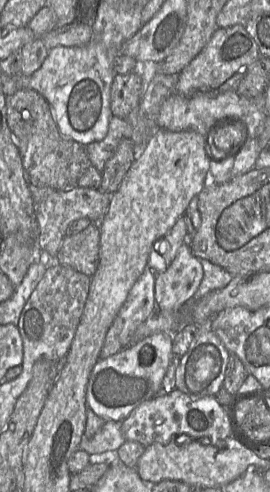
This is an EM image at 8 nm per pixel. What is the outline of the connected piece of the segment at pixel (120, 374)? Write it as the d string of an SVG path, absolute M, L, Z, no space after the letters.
M155 333L120 352L99 359L93 367L86 390L87 405L105 421L124 421L139 405L158 395L172 361L174 333Z

